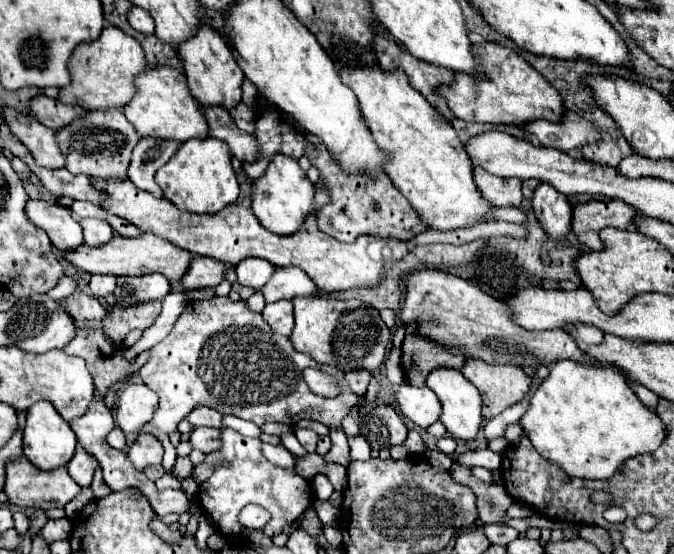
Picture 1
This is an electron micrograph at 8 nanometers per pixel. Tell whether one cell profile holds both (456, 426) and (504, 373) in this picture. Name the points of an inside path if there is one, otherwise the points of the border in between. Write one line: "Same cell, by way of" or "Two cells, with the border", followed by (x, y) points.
Two cells, with the border (461, 371), (463, 376), (471, 384), (474, 384), (480, 392), (482, 415), (484, 417)

